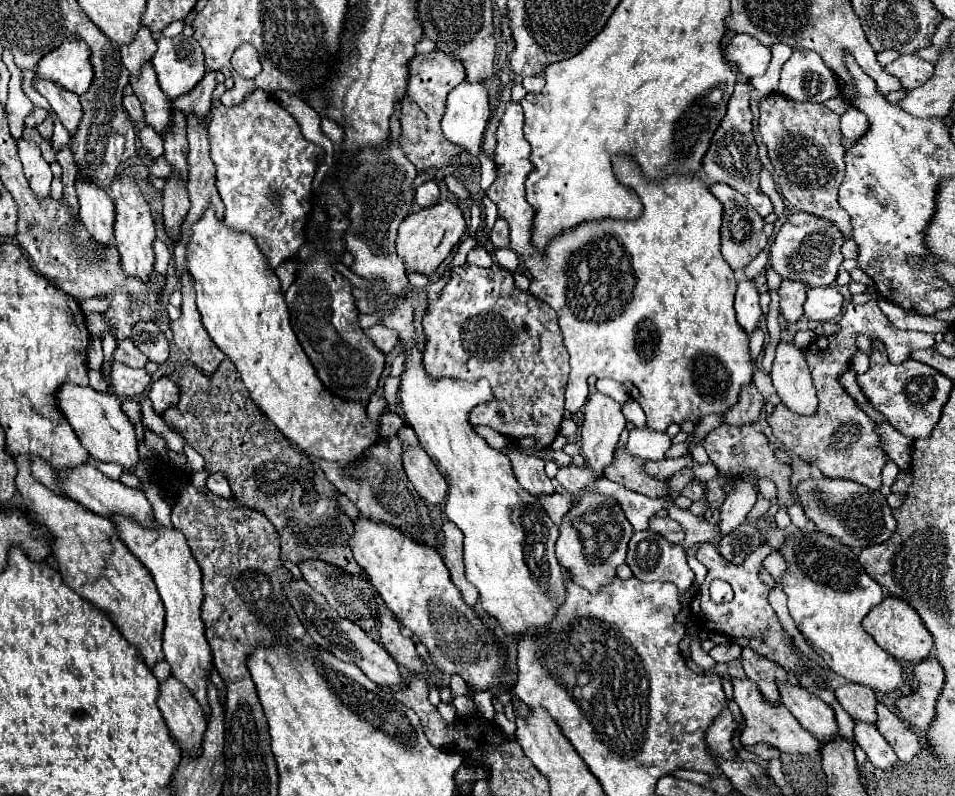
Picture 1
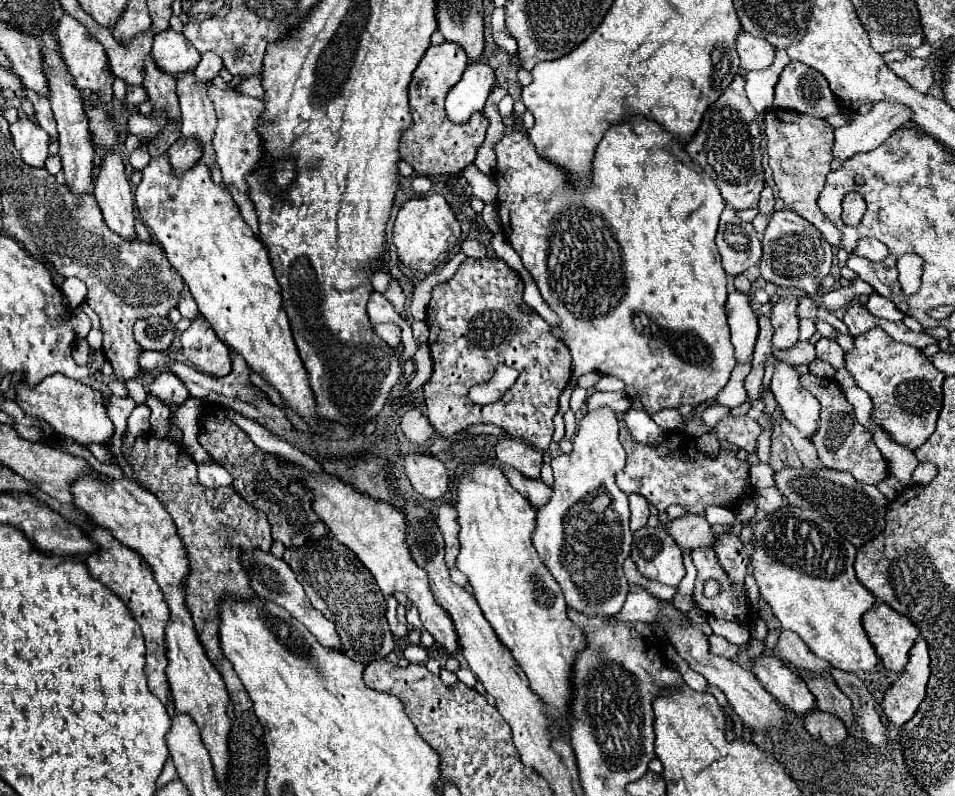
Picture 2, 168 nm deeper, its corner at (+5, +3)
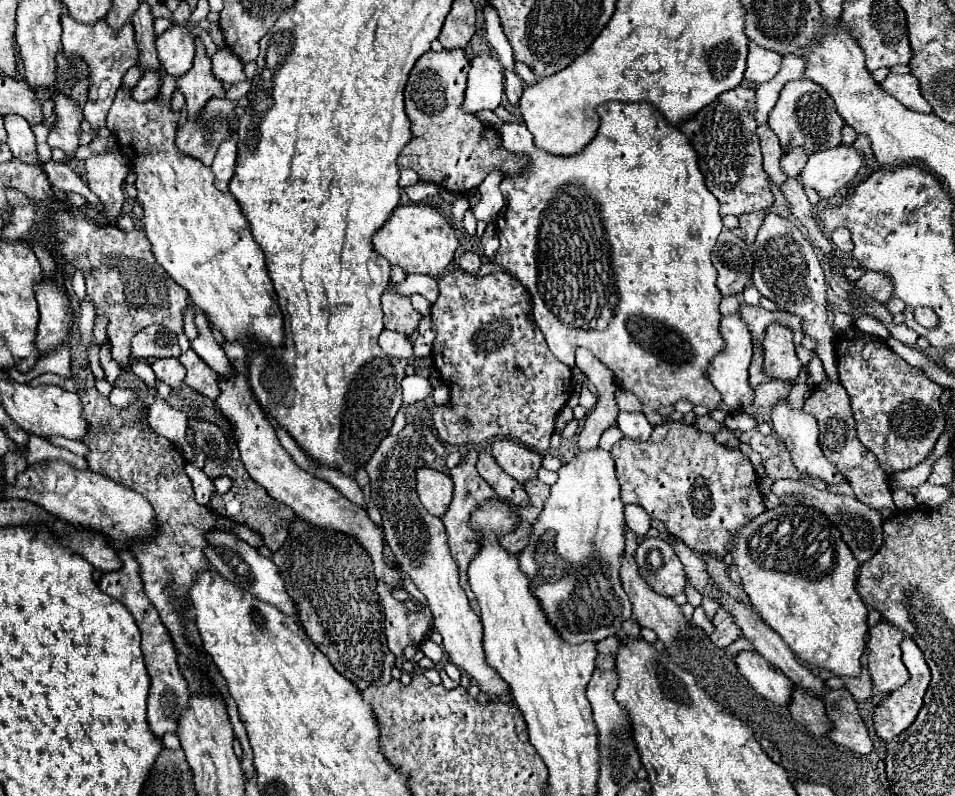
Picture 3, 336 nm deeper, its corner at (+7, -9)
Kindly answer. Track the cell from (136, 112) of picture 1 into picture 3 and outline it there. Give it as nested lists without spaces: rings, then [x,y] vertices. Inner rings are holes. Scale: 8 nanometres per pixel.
[[[146,72],[140,82],[132,88],[130,96],[136,100],[136,102],[148,102],[152,100],[160,90],[160,74],[158,72]]]

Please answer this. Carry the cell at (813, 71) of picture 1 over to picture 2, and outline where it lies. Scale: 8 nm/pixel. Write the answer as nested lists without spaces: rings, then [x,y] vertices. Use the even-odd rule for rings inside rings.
[[[792,60],[780,74],[780,80],[776,84],[776,96],[774,96],[774,108],[780,108],[780,110],[792,110],[792,112],[798,112],[798,114],[810,114],[814,118],[820,118],[820,120],[826,120],[828,116],[832,114],[838,114],[840,112],[840,104],[836,100],[836,96],[832,94],[832,90],[828,88],[828,82],[826,78],[816,72],[814,68],[810,66],[804,66],[796,60]]]

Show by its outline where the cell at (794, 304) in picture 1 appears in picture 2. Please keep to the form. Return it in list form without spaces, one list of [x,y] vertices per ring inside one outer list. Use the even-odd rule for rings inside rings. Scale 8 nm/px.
[[[794,296],[780,298],[772,306],[772,312],[770,312],[770,320],[772,320],[772,326],[774,326],[772,344],[778,350],[790,350],[798,342],[796,308],[798,308],[798,298],[794,298]]]

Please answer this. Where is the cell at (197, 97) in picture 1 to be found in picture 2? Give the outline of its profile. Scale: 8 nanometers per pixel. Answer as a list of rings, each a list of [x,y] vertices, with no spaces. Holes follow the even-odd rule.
[[[206,52],[202,54],[202,60],[196,66],[194,74],[198,80],[214,80],[222,68],[224,68],[224,62],[214,52]]]

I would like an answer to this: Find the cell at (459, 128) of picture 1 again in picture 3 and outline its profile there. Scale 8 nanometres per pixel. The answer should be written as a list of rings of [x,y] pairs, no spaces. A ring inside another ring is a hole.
[[[474,56],[470,62],[470,72],[468,72],[468,88],[464,94],[464,112],[474,114],[478,110],[490,108],[494,110],[504,92],[504,82],[502,82],[502,66],[494,56]]]

